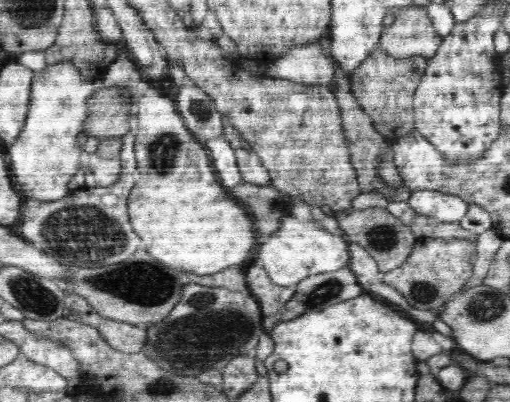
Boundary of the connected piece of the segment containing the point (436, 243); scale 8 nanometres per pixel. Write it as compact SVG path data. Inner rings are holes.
M420 238L406 262L385 273L383 282L397 289L413 308L434 311L447 303L454 294L461 292L464 284L472 277L476 249L476 241L465 238Z

